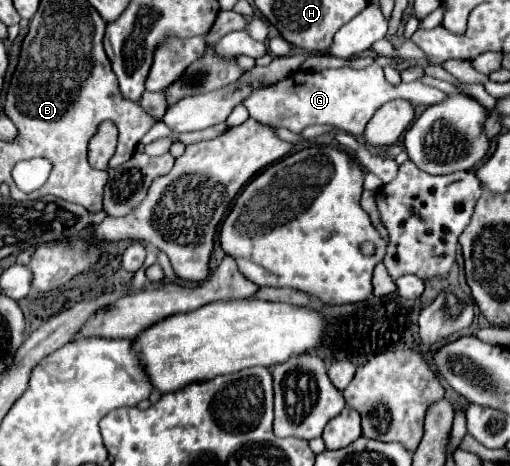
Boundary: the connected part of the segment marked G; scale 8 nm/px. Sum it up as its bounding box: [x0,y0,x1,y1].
[244,64,446,136]

